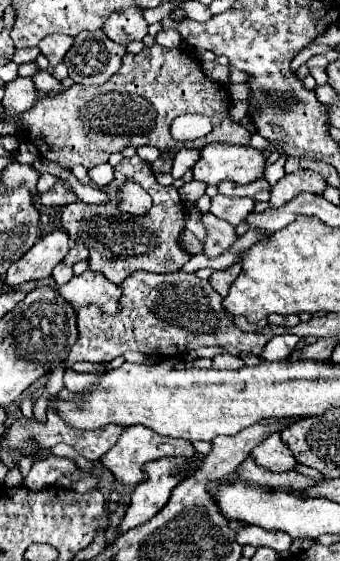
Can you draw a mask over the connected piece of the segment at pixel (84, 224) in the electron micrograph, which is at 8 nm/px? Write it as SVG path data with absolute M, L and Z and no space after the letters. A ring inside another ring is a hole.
M138 155L124 157L116 167L116 179L108 185L110 203L108 205L88 205L76 201L62 209L62 227L66 229L72 243L82 241L88 251L88 269L102 273L110 283L120 285L132 271L156 271L156 273L176 273L190 255L180 247L178 237L184 231L184 205L178 197L174 185L160 185L146 161ZM134 181L146 189L152 197L152 207L140 217L132 217L118 207L118 193L124 183Z

